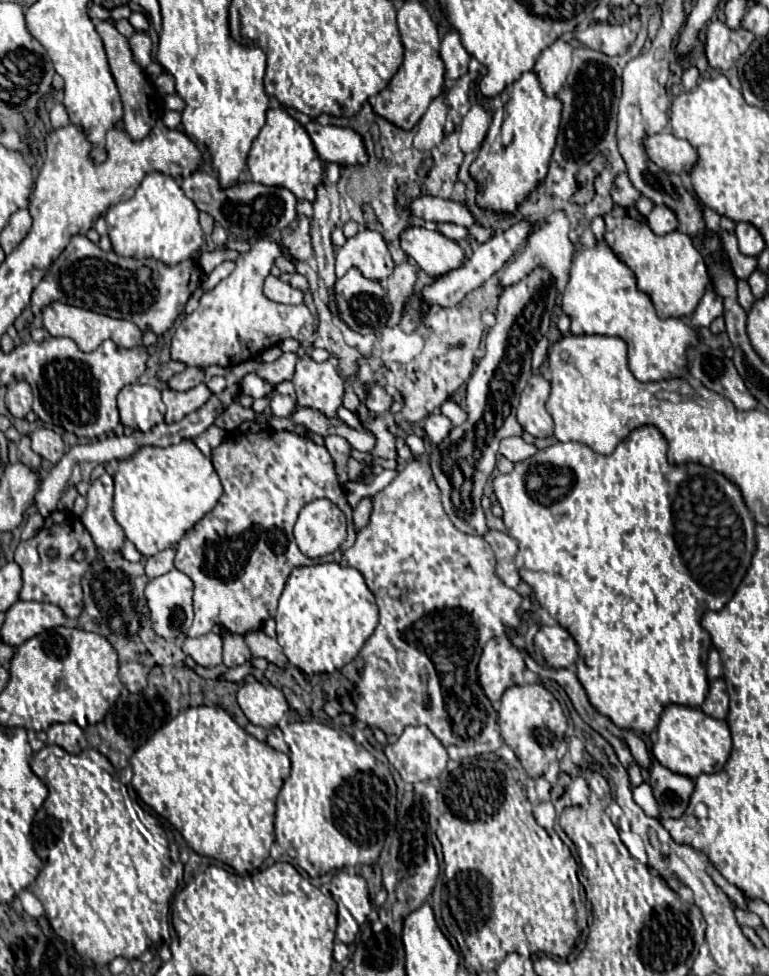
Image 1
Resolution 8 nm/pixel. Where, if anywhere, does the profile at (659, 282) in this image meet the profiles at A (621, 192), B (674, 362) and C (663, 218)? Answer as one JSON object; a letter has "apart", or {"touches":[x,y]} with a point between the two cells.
{"A":{"touches":[625,207]},"B":{"touches":[636,283]},"C":{"touches":[658,233]}}

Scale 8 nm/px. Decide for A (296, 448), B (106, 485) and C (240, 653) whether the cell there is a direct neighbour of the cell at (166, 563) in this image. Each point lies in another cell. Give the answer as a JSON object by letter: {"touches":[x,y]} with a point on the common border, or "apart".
{"A":{"touches":[174,557]},"B":"apart","C":"apart"}

